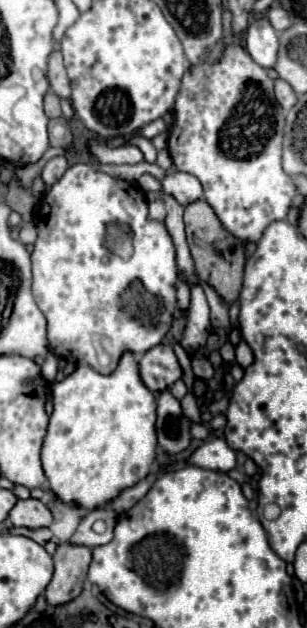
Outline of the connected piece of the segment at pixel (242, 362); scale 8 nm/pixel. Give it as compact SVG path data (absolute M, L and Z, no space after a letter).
M242 338L235 348L235 361L244 369L254 362L254 354Z

